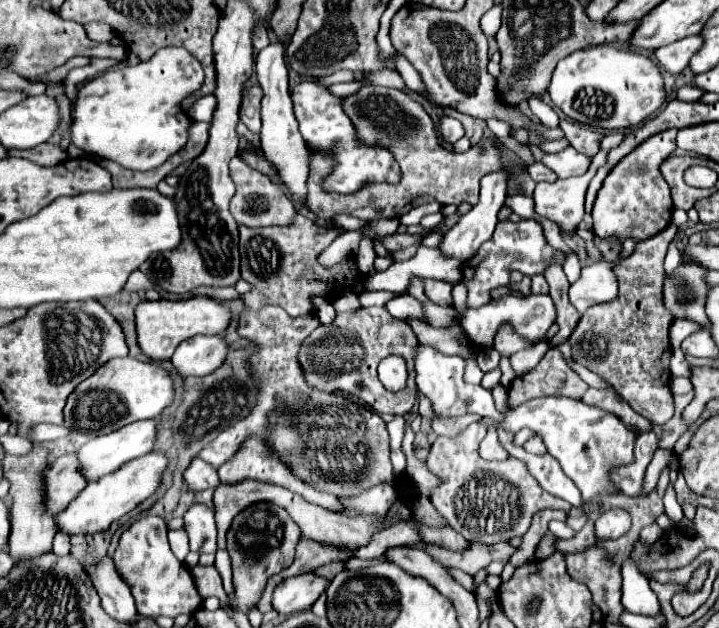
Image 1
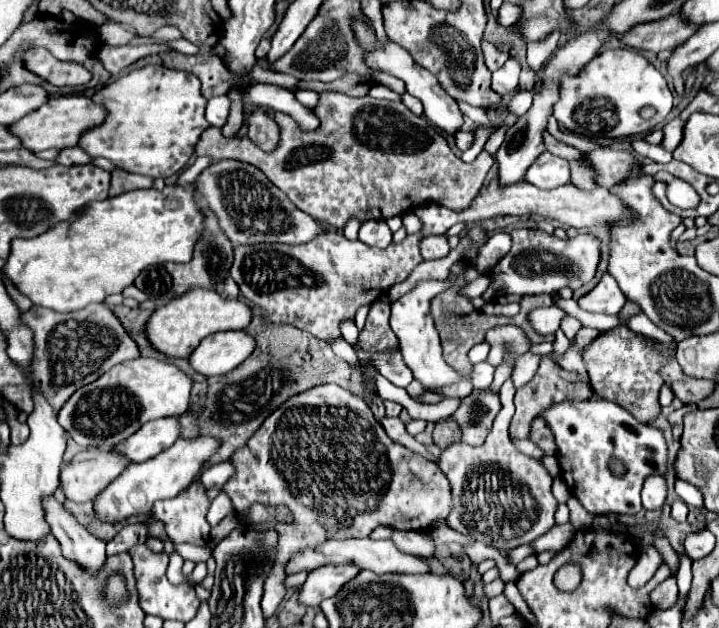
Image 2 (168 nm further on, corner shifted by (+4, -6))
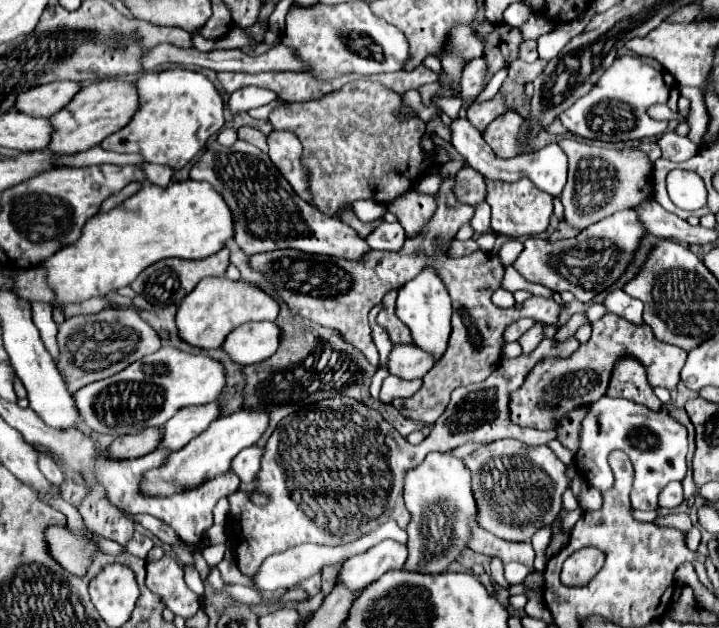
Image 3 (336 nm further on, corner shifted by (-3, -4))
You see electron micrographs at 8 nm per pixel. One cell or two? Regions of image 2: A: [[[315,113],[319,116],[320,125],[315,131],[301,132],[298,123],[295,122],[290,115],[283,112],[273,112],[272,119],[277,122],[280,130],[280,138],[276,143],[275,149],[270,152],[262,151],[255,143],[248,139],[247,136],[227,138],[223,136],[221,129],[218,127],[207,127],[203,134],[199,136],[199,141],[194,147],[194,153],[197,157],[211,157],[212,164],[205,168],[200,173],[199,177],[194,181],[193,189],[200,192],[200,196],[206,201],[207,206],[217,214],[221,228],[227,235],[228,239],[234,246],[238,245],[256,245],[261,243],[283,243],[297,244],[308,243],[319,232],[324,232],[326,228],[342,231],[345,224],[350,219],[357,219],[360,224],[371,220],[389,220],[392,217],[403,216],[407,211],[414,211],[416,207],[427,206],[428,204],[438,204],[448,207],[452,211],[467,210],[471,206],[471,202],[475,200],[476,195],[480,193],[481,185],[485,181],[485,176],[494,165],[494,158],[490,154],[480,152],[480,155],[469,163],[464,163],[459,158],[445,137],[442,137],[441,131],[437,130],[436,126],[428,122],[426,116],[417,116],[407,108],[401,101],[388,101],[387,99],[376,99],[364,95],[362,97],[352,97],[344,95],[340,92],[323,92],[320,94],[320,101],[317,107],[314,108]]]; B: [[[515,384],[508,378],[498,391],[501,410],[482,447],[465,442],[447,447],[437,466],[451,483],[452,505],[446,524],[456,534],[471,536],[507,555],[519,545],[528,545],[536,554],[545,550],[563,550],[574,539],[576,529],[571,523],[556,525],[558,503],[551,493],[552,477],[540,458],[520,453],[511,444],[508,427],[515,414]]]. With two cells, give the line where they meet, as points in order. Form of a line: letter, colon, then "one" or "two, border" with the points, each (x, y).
A: two, border (213, 162), (235, 159), (253, 164), (299, 209), (315, 218), (325, 228)
B: two, border (555, 523), (541, 534), (527, 544)

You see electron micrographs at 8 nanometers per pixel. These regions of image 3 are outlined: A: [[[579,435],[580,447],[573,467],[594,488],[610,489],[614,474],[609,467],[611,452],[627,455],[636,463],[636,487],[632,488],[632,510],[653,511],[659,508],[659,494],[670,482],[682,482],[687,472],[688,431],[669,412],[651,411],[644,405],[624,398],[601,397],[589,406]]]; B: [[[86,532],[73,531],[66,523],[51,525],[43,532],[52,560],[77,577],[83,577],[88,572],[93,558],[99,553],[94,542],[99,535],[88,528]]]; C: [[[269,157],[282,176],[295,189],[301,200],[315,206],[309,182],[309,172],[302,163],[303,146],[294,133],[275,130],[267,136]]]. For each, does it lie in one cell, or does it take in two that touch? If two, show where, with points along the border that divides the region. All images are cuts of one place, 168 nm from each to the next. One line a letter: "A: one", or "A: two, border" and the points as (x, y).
A: one
B: one
C: one

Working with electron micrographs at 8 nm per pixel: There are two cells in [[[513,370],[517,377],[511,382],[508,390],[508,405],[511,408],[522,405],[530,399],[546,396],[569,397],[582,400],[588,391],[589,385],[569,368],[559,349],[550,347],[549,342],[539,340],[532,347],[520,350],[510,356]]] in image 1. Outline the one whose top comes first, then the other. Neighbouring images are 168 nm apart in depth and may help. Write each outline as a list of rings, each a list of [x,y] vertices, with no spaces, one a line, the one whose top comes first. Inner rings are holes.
[[[539,340],[539,342],[534,342],[532,347],[512,354],[510,363],[512,363],[513,370],[517,373],[517,376],[529,373],[531,369],[535,368],[539,361],[543,359],[545,353],[549,351],[549,348],[549,342]]]
[[[550,347],[543,359],[529,373],[517,376],[508,390],[508,405],[522,405],[530,399],[546,396],[582,400],[589,385],[569,368],[559,349]]]

